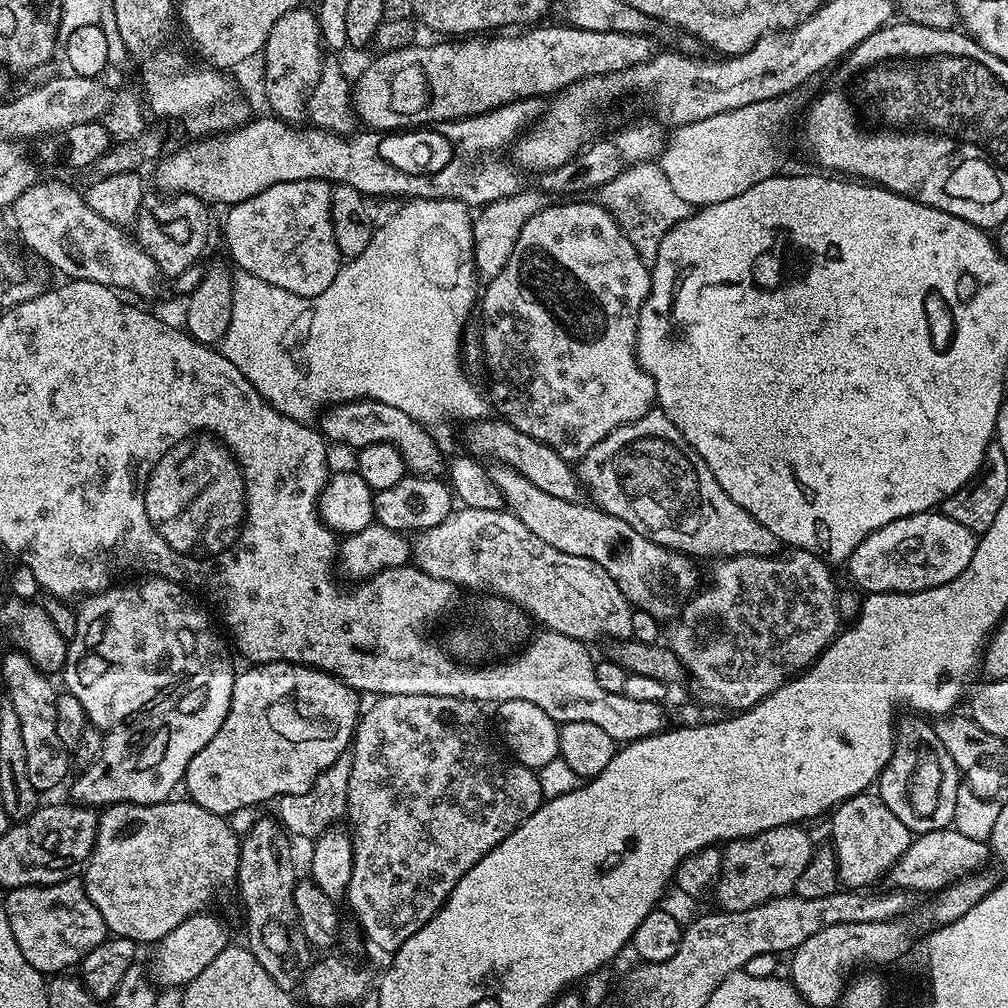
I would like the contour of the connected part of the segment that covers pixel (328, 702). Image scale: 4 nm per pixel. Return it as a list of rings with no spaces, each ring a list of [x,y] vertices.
[[[275,660],[269,664],[248,666],[244,673],[241,671],[237,675],[230,698],[230,710],[226,714],[218,734],[214,734],[214,738],[210,738],[210,742],[206,742],[206,746],[202,746],[202,750],[198,750],[198,754],[194,754],[194,758],[190,758],[190,766],[186,766],[182,784],[185,789],[188,787],[187,799],[202,806],[202,810],[210,810],[214,814],[228,818],[232,813],[243,808],[252,810],[256,808],[255,804],[264,804],[267,800],[272,799],[275,801],[281,796],[297,796],[310,790],[313,782],[318,778],[318,774],[322,774],[327,768],[334,766],[334,762],[349,751],[350,745],[353,743],[353,736],[356,734],[357,721],[362,715],[360,700],[362,700],[361,693],[355,692],[337,676],[333,676],[331,672],[323,672],[321,668],[309,668],[307,664],[293,664],[291,660]]]

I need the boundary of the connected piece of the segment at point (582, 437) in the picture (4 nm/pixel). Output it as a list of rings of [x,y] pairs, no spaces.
[[[599,202],[592,204],[552,204],[549,203],[541,212],[534,214],[522,226],[522,234],[518,234],[518,242],[514,242],[514,250],[502,266],[502,274],[487,281],[482,295],[478,300],[478,312],[484,315],[484,329],[478,332],[480,337],[480,350],[482,353],[482,365],[488,371],[488,388],[486,396],[494,409],[495,415],[505,420],[514,430],[522,430],[522,434],[530,434],[530,438],[538,438],[550,450],[558,450],[562,458],[569,462],[579,462],[585,454],[606,434],[610,434],[618,426],[634,422],[642,418],[642,414],[653,411],[656,404],[656,387],[654,378],[642,370],[642,366],[636,357],[636,335],[638,334],[638,318],[646,298],[650,294],[652,274],[649,265],[640,261],[640,255],[634,250],[634,246],[622,234],[615,218],[604,209]]]

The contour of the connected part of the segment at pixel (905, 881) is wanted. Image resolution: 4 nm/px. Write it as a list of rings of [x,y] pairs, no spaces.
[[[949,826],[942,830],[919,833],[906,850],[906,854],[902,854],[894,867],[888,871],[886,880],[887,883],[892,883],[889,885],[893,889],[909,894],[916,893],[914,890],[935,894],[941,888],[949,888],[962,878],[981,871],[987,865],[984,864],[987,860],[990,860],[990,848],[985,841],[970,838],[954,826]]]

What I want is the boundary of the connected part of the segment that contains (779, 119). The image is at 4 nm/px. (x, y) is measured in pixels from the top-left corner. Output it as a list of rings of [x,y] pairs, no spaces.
[[[815,83],[802,84],[792,92],[766,102],[750,102],[738,110],[702,118],[702,122],[681,124],[671,129],[660,151],[658,163],[670,186],[687,204],[703,206],[738,198],[742,190],[766,182],[777,175],[780,152],[776,149],[776,135],[787,116],[801,111],[817,95]]]

